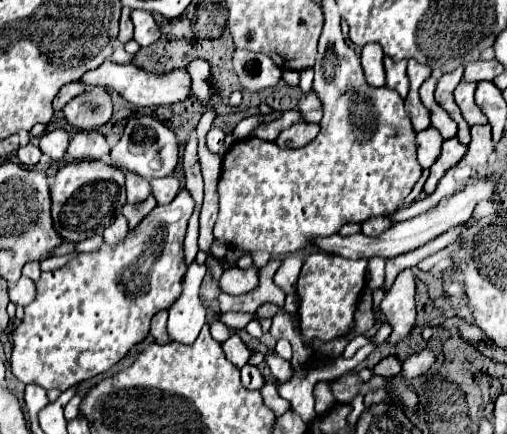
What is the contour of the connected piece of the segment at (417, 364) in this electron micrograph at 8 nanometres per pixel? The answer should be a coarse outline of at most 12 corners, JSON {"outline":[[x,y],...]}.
{"outline":[[429,347],[405,357],[399,375],[425,375],[437,357]]}

